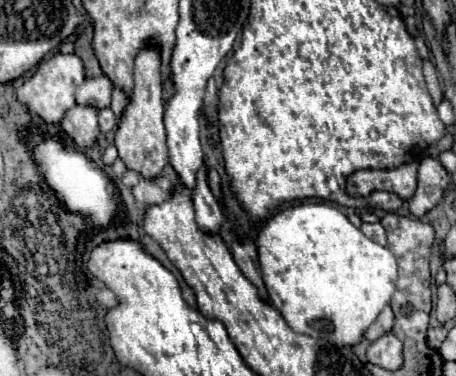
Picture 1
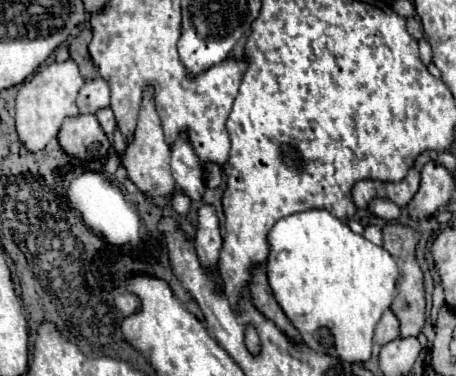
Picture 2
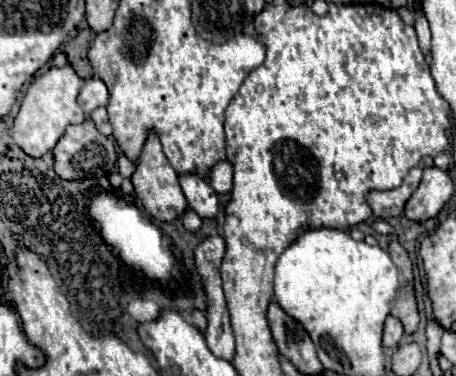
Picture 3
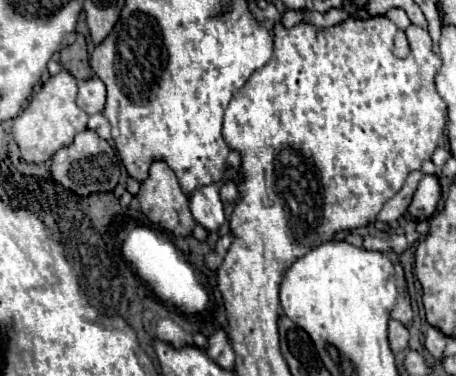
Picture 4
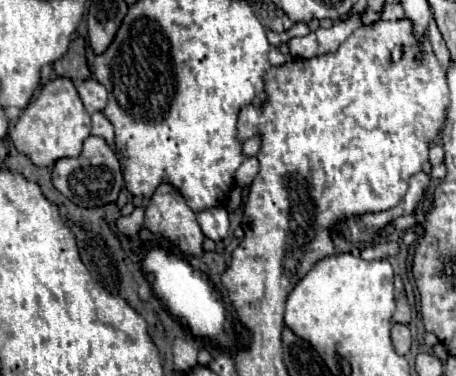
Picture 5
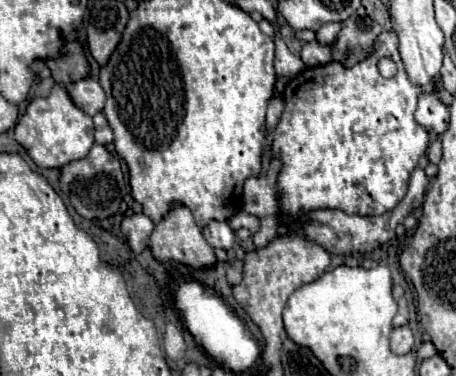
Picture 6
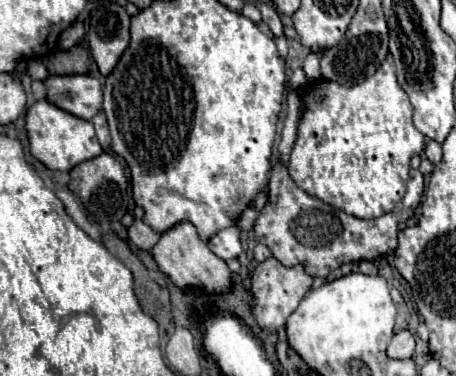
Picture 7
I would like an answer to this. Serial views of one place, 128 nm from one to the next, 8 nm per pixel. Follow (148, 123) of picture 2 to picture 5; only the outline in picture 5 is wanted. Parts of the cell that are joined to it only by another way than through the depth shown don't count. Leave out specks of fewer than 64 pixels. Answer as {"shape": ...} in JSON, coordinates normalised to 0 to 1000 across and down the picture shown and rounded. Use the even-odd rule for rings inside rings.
{"shape":[[[351,489],[342,500],[342,511],[329,521],[329,532],[320,537],[320,559],[316,564],[320,564],[316,569],[316,601],[329,617],[368,633],[382,654],[395,660],[399,676],[417,676],[417,681],[439,681],[443,676],[447,622],[443,622],[443,612],[434,601],[430,569],[412,553],[408,532],[399,527],[399,516],[377,489]]]}

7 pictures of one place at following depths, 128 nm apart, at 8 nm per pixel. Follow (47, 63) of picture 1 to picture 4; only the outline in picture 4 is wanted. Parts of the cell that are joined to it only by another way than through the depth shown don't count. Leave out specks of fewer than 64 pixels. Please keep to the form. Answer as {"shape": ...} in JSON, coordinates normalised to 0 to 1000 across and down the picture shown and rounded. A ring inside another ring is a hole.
{"shape":[[[136,186],[110,202],[110,213],[92,223],[92,234],[66,261],[66,277],[44,298],[44,309],[31,314],[26,356],[48,404],[48,420],[57,431],[88,436],[110,426],[127,394],[154,383],[162,356],[189,346],[189,324],[193,303],[167,277],[167,213],[149,186]]]}

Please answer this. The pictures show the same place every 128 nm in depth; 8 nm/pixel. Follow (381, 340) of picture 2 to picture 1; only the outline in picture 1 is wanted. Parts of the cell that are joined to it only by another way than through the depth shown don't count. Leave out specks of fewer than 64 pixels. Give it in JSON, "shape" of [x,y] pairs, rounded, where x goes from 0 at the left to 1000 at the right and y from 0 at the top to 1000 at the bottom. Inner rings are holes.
{"shape":[[[846,814],[846,819],[833,830],[833,840],[820,851],[820,862],[807,872],[807,883],[803,883],[798,894],[816,910],[816,904],[851,888],[851,883],[860,878],[860,862],[864,862],[864,835],[860,835],[860,819]]]}

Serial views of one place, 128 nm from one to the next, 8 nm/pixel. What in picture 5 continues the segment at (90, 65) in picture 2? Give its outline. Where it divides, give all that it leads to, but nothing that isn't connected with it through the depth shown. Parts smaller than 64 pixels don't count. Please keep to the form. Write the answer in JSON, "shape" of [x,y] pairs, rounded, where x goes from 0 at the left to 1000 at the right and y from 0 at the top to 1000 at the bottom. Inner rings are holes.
{"shape":[[[167,101],[162,112],[154,117],[149,138],[132,160],[118,165],[118,186],[127,202],[145,202],[162,218],[175,218],[175,213],[197,207],[197,186],[193,186],[189,149],[184,149],[184,106]]]}

